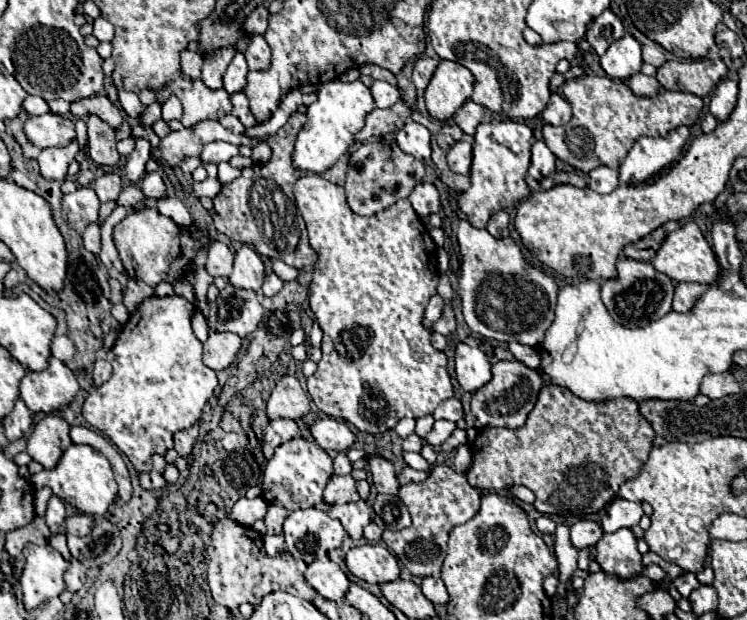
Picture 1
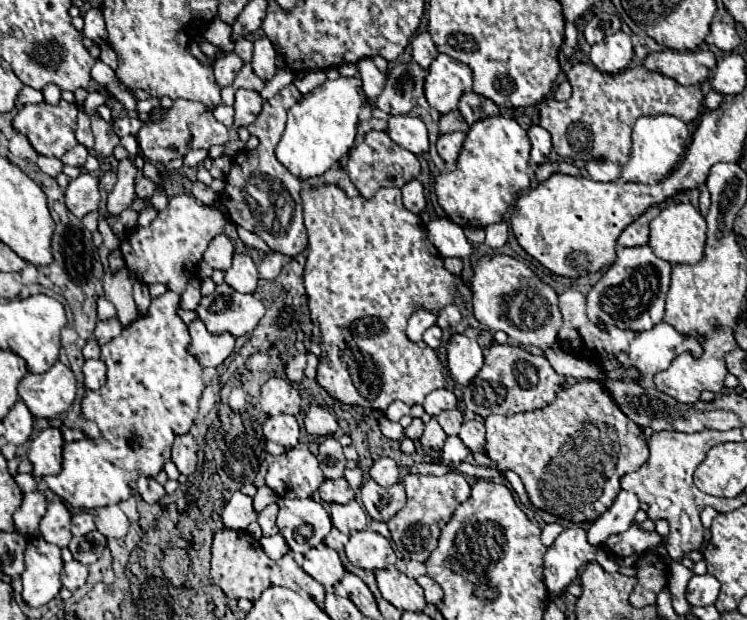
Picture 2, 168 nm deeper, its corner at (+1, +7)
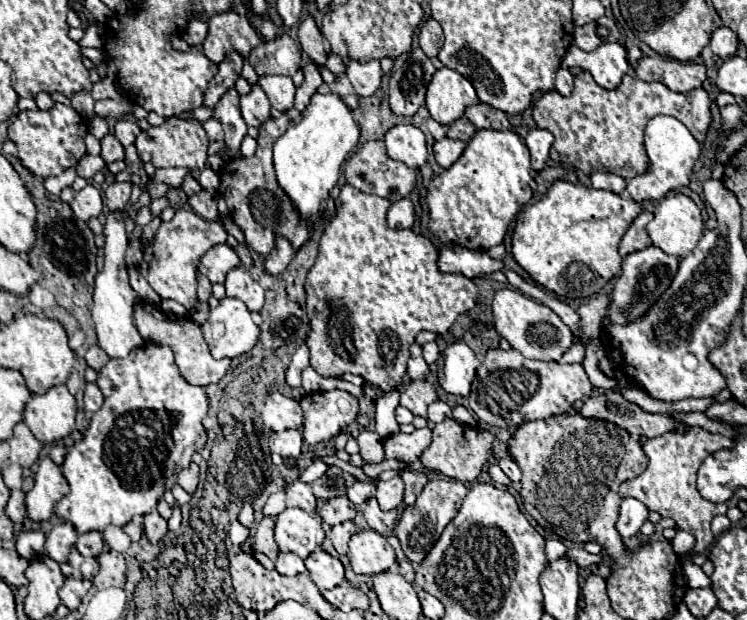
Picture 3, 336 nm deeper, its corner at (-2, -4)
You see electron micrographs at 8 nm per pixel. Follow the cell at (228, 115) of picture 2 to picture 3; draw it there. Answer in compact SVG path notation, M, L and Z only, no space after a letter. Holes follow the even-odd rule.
M215 118L205 120L205 122L203 122L203 130L207 132L209 142L219 142L219 144L223 144L223 126L221 126Z

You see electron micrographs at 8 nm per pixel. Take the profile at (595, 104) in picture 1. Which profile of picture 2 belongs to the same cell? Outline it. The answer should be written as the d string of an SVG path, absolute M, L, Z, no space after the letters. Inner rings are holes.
M576 63L566 77L572 85L572 97L568 101L544 99L540 103L540 125L552 135L554 151L574 161L606 159L624 165L630 157L630 133L636 119L664 113L690 123L698 117L698 105L702 105L702 91L698 85L684 87L668 75L648 71L642 65L610 75L598 71L590 63Z

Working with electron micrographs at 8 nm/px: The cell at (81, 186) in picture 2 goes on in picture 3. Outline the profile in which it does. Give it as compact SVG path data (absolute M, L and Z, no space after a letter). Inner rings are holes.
M87 184L81 192L77 192L71 204L71 210L75 212L75 216L79 216L85 222L91 216L99 216L101 214L101 192L93 184Z

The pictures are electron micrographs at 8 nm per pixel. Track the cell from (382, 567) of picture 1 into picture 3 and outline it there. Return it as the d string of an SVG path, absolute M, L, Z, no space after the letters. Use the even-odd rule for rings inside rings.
M367 528L351 536L349 560L357 574L379 574L395 566L395 552L385 536Z

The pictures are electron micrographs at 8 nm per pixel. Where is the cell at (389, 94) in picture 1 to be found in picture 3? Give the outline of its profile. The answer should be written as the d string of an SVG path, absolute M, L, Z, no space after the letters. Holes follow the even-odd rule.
M347 60L345 64L345 76L353 84L355 92L359 96L373 96L377 88L381 86L381 68L379 60L369 60L367 64L357 62L357 60Z

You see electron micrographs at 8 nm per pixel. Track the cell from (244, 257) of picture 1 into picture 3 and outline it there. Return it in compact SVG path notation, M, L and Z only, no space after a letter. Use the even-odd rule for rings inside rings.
M233 268L227 274L225 290L229 298L239 298L251 312L259 312L263 308L265 290L251 278L251 274L243 268Z

